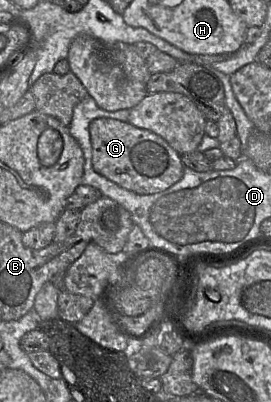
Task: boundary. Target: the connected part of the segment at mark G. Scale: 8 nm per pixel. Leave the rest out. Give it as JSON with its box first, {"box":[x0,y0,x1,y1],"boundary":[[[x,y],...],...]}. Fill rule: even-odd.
{"box":[89,118,183,195],"boundary":[[[96,118],[89,125],[94,170],[119,186],[140,195],[162,192],[183,176],[180,155],[159,135],[129,122]]]}

